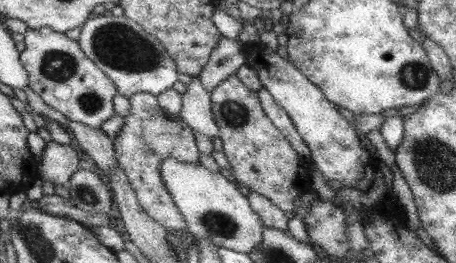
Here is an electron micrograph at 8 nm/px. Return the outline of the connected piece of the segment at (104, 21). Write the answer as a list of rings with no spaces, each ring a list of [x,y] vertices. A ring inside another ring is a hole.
[[[98,16],[82,27],[79,40],[86,55],[89,55],[116,85],[118,94],[128,99],[141,93],[159,96],[179,81],[176,61],[169,51],[166,51],[165,44],[160,43],[134,20],[124,16]]]

